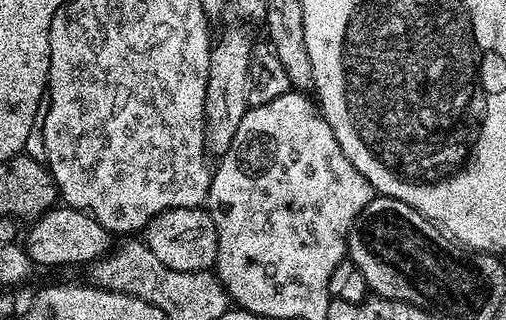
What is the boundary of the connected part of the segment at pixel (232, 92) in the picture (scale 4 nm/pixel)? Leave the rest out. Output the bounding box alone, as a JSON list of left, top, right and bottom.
[204,30,252,156]

